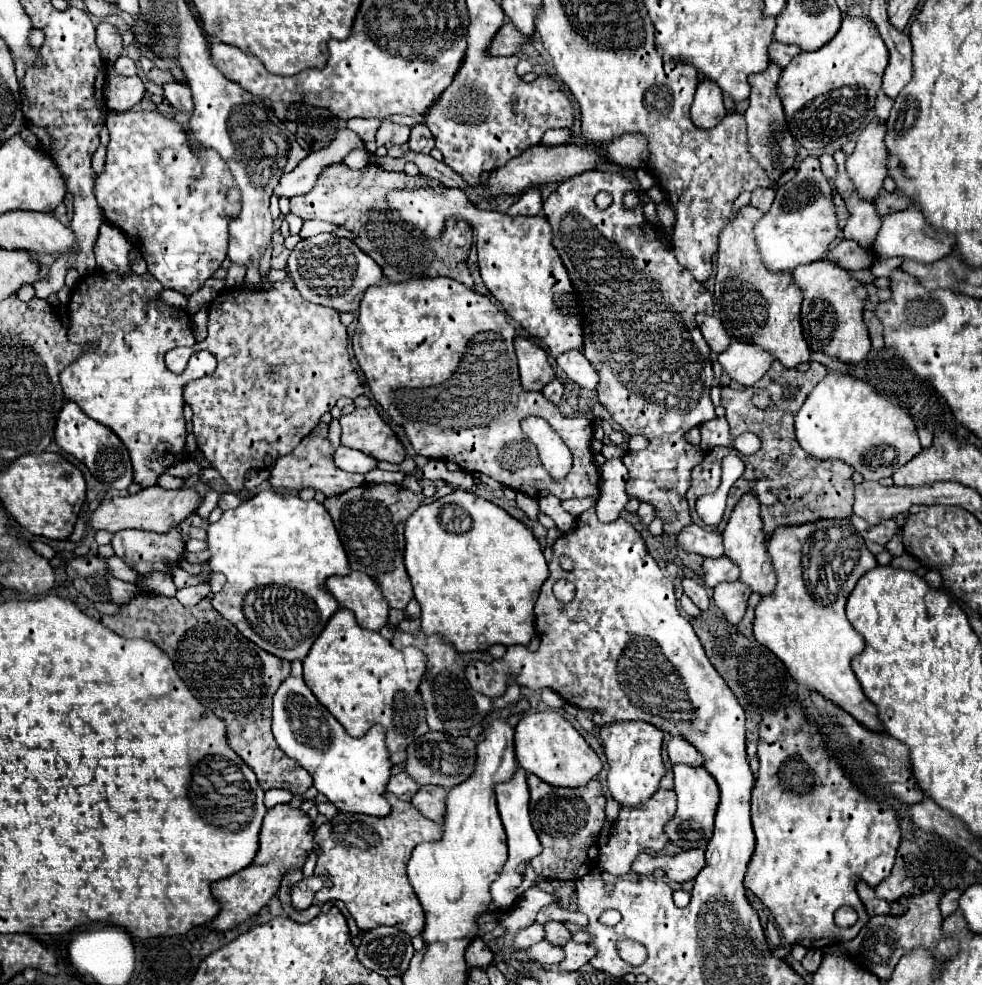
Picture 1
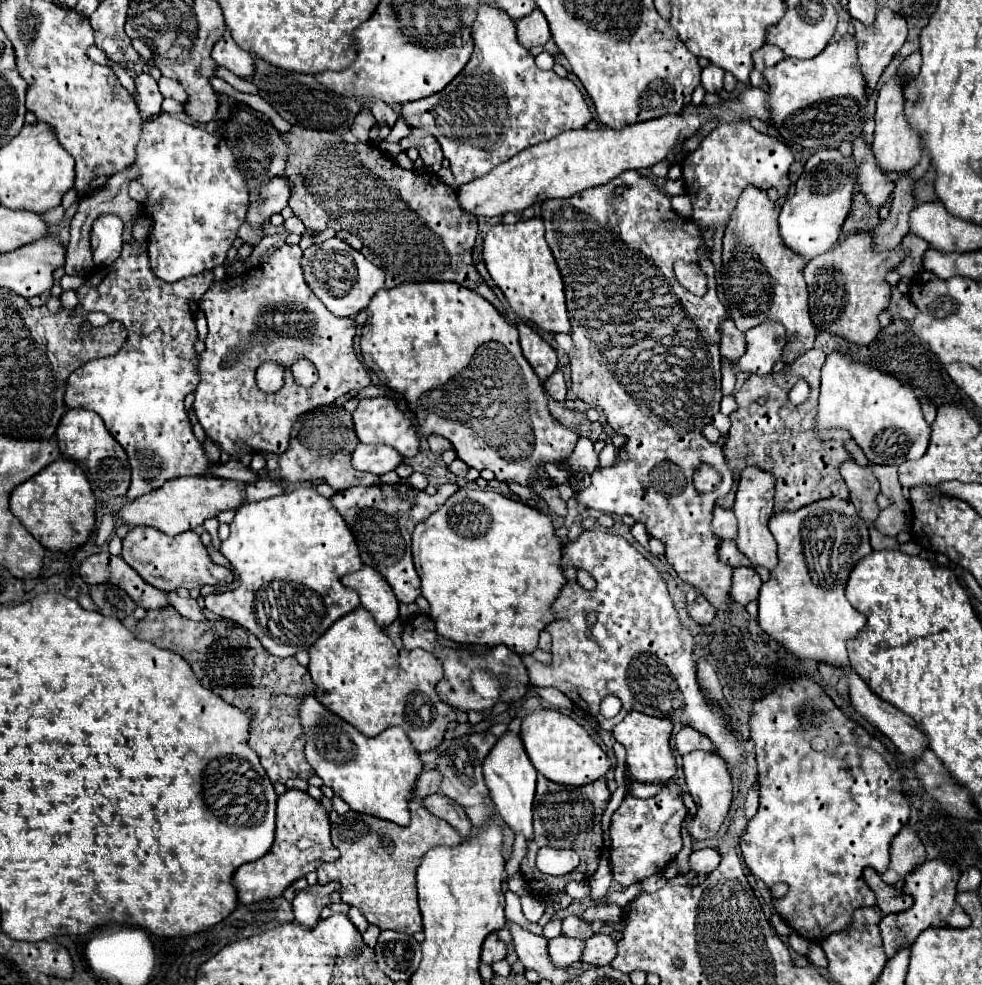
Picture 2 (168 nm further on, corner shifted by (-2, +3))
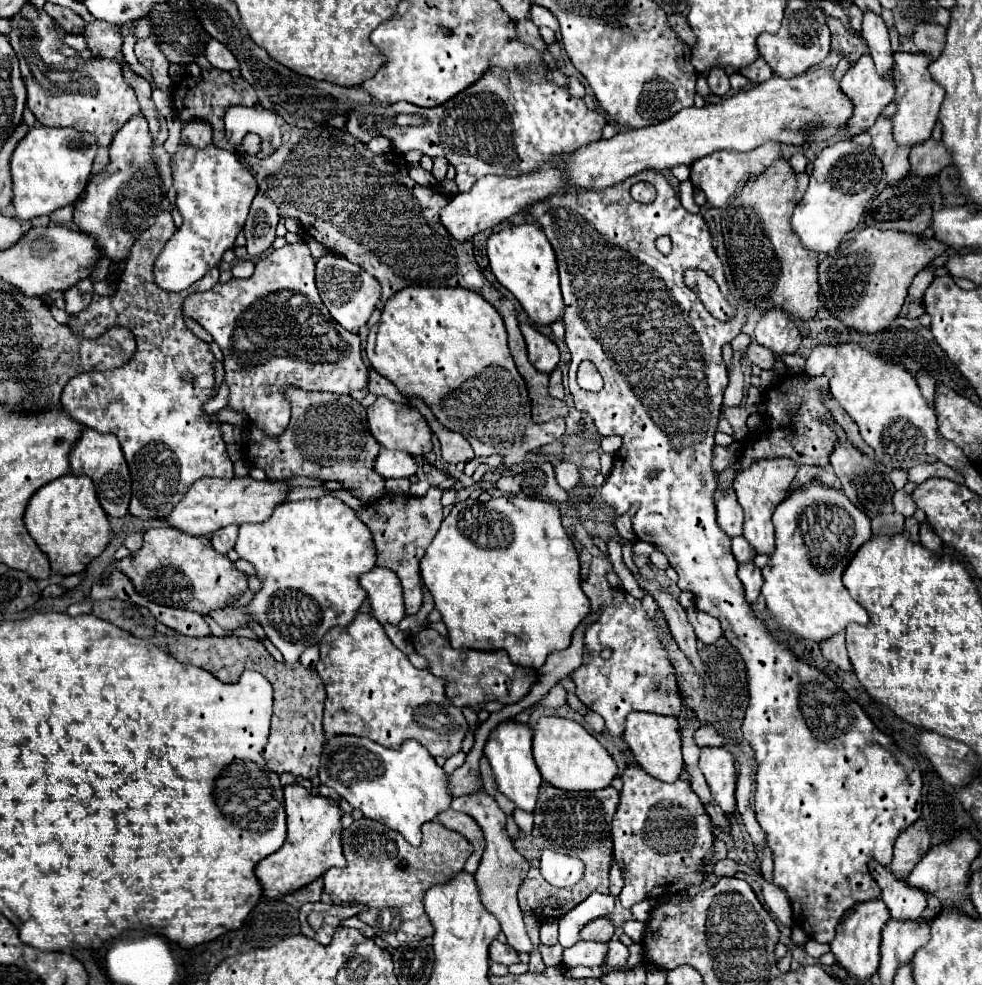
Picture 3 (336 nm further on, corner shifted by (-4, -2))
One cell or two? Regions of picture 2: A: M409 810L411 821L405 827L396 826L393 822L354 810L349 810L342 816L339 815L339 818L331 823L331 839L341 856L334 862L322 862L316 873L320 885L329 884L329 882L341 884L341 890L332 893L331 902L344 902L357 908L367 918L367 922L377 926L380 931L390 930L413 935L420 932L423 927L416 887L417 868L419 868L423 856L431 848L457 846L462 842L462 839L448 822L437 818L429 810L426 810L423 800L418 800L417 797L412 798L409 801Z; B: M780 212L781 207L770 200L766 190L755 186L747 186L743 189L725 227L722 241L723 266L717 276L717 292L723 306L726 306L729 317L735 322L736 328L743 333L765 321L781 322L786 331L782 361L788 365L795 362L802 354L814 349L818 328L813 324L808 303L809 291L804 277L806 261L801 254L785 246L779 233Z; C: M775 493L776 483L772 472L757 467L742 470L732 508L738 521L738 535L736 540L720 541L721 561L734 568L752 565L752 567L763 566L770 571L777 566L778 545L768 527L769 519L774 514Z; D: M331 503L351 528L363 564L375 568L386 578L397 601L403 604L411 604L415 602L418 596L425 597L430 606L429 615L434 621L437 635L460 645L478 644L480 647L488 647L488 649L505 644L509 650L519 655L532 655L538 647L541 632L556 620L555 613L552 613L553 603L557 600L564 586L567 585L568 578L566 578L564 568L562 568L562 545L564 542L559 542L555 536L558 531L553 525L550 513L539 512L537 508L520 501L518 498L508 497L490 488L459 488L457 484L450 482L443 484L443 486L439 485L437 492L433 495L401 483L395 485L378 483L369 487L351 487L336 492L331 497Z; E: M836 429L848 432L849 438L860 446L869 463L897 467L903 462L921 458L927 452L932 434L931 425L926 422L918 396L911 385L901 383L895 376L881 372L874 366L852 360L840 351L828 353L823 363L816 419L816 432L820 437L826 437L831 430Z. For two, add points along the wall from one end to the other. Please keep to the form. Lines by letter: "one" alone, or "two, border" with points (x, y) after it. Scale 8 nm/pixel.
A: one
B: one
C: two, border (736, 540), (736, 546), (751, 564)
D: two, border (459, 489), (439, 509), (423, 520), (411, 535), (411, 556), (422, 594)
E: one

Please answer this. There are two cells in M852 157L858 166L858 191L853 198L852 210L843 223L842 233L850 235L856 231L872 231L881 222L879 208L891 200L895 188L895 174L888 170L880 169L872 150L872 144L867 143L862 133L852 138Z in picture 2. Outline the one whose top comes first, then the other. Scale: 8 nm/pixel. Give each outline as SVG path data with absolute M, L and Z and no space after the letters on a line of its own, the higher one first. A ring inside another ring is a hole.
M862 133L852 138L852 157L858 166L858 191L867 197L875 209L882 208L891 200L895 188L895 174L880 169L872 150Z
M857 191L853 198L852 210L843 223L842 233L850 235L856 231L872 231L881 222L879 209L873 208L867 197Z

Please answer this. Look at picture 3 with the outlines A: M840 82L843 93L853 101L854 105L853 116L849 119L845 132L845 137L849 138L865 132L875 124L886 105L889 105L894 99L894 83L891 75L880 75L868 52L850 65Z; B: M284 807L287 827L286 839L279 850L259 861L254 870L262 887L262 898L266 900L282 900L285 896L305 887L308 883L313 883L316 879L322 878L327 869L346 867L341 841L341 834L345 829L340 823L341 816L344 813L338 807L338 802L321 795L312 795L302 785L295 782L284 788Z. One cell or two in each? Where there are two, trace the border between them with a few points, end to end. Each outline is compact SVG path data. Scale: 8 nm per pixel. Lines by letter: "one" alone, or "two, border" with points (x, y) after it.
A: one
B: one

